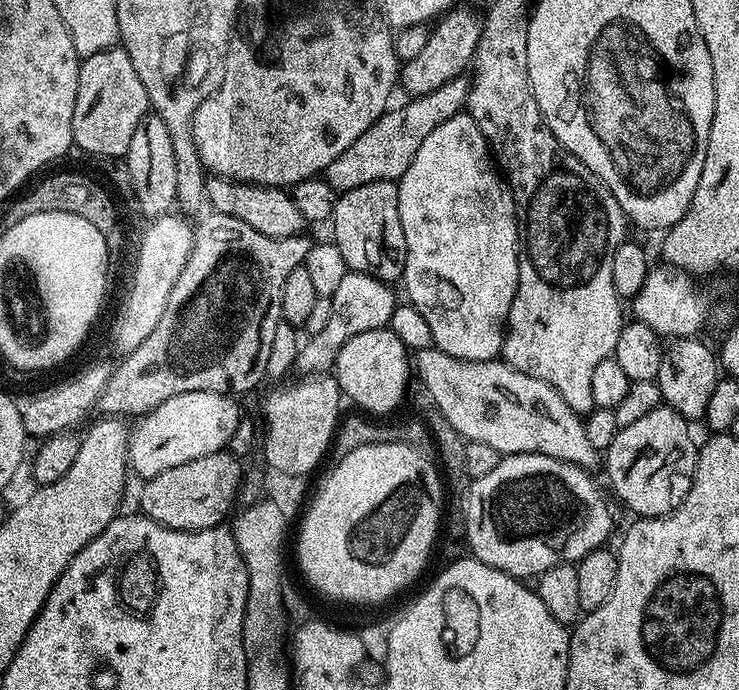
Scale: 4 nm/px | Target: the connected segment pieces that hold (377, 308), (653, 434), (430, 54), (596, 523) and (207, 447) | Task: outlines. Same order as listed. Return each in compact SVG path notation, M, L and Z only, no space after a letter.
M349 270L342 278L338 290L334 290L330 302L330 318L326 322L326 330L318 330L318 334L308 336L308 345L296 356L296 364L304 374L324 374L335 365L338 350L350 342L357 334L375 328L386 328L392 323L392 315L398 303L398 297L391 283L379 280L370 274L362 274Z
M661 406L650 410L639 422L619 429L607 451L602 456L602 468L608 471L608 480L616 491L616 496L633 512L636 518L663 518L671 516L692 485L692 476L696 473L697 441L692 441L690 422L682 414L670 407Z
M457 6L448 9L431 25L426 46L414 54L414 58L403 61L398 72L398 80L408 91L409 97L430 94L430 90L438 90L438 86L446 86L454 78L467 73L473 67L478 50L478 42L482 38L484 21L481 13L472 8Z
M518 452L505 455L490 474L473 479L467 489L466 539L471 555L508 576L535 578L550 570L550 566L576 564L591 551L603 549L612 532L612 508L592 475L589 469L546 454Z
M191 392L190 394L174 394L174 398L166 398L162 406L148 413L139 421L140 424L131 429L128 441L128 463L131 471L140 475L141 481L162 474L162 470L170 470L170 466L178 466L182 462L194 462L194 458L202 458L206 454L214 454L227 449L230 438L242 419L242 412L236 405L236 396L214 394L213 392Z

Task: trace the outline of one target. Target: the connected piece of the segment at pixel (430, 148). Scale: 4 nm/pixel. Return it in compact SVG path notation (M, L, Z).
M467 111L460 112L454 118L446 118L442 126L437 126L425 140L418 154L414 154L414 162L402 174L396 185L398 190L398 218L402 218L402 234L406 234L406 266L402 277L402 285L408 291L407 303L416 307L418 314L430 322L432 343L459 360L494 360L504 351L504 334L508 326L510 306L514 302L514 294L518 290L518 270L522 251L522 233L520 221L516 219L516 203L512 197L512 189L508 181L498 171L494 163L492 149L488 147L488 139L478 130L474 118Z

